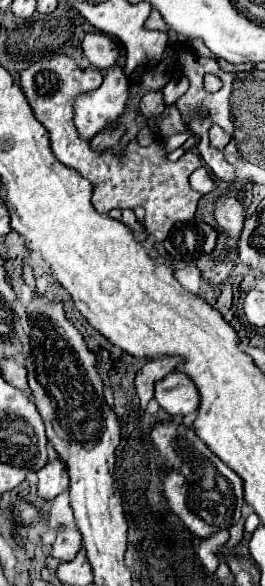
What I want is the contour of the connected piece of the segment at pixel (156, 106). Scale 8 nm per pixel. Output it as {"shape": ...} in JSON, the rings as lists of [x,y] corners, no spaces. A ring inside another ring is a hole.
{"shape":[[[151,91],[141,99],[141,111],[145,117],[157,117],[163,113],[163,109],[165,109],[163,93],[159,91]]]}

